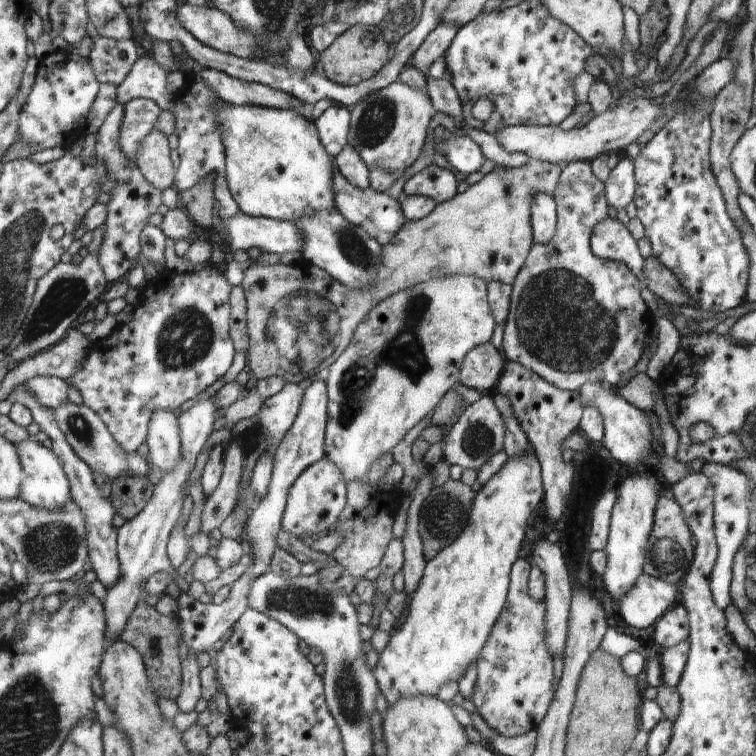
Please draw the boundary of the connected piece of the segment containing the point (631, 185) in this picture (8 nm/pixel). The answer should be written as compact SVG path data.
M621 159L606 179L606 196L612 208L626 208L635 200L638 183L635 179L635 166L632 160Z

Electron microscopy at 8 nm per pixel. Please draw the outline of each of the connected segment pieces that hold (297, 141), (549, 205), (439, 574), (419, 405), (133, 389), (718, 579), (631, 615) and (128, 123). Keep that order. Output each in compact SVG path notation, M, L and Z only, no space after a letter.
M224 101L218 102L216 114L226 147L228 186L243 214L294 221L304 214L312 216L320 210L335 208L334 158L328 154L319 137L318 127L309 117L290 109L234 105Z
M536 194L531 206L531 221L535 244L548 244L556 234L556 203L550 195Z
M530 445L522 456L510 456L500 469L500 474L496 474L492 482L486 482L475 492L464 532L425 564L418 588L410 598L406 622L400 626L400 630L391 633L384 652L375 658L375 675L380 683L380 692L384 694L388 705L416 694L436 697L440 686L444 686L448 680L460 680L466 672L466 666L476 662L476 658L480 656L492 632L492 626L496 624L506 604L511 568L520 557L518 552L522 548L526 522L532 510L546 496L542 488L540 463Z
M450 275L431 279L402 289L386 301L380 301L367 317L357 324L346 352L329 366L326 379L327 417L325 457L343 472L347 484L366 479L370 466L412 430L424 416L436 408L446 392L459 382L460 369L475 346L490 343L497 325L488 302L487 283L474 276Z
M212 264L201 271L187 273L165 268L148 284L144 283L140 291L142 294L135 305L134 318L130 323L117 324L102 342L102 348L89 352L67 380L69 386L74 386L80 392L83 404L100 417L112 438L126 452L134 452L147 442L152 413L156 410L175 411L186 400L196 398L212 382L228 372L236 354L228 336L228 330L231 330L228 324L232 324L230 282L226 282L222 274L214 272Z
M705 463L701 471L706 478L710 479L714 486L715 498L715 537L719 545L719 556L715 562L714 572L711 574L711 589L716 606L720 610L732 602L730 597L730 582L732 580L732 562L736 552L742 548L746 532L748 532L748 504L750 504L750 475L744 474L736 467L721 464Z
M642 574L631 592L620 598L620 614L634 628L648 628L674 607L678 598L675 583Z
M140 97L134 98L125 106L120 150L134 163L140 144L154 129L154 124L159 120L162 111L153 100Z

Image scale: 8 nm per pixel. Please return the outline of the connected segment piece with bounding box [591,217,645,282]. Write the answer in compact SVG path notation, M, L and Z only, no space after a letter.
M608 217L595 226L591 249L598 258L627 263L643 282L642 268L645 258L640 255L636 242L620 220Z

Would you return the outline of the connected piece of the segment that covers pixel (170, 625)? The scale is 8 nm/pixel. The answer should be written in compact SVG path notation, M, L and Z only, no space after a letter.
M140 604L134 606L127 626L124 626L119 638L130 646L135 647L147 665L147 676L150 679L151 687L158 698L176 700L180 698L182 688L182 659L179 655L180 631L179 623L176 622L175 616L166 616L158 613L152 606Z

